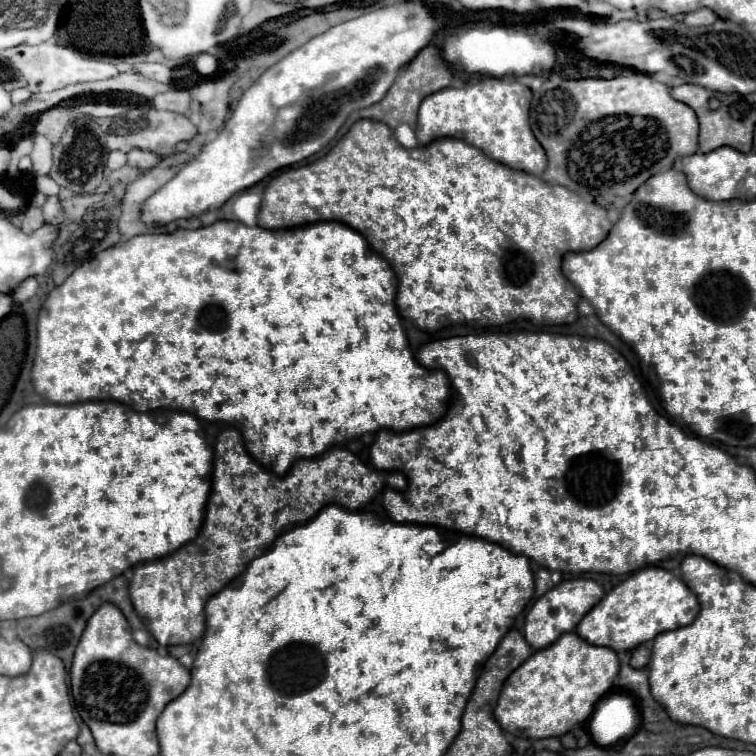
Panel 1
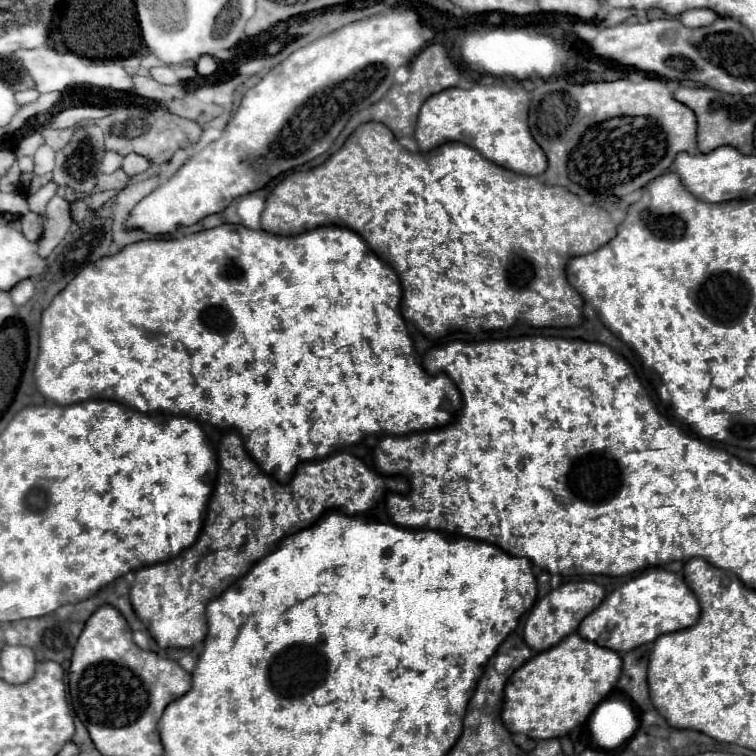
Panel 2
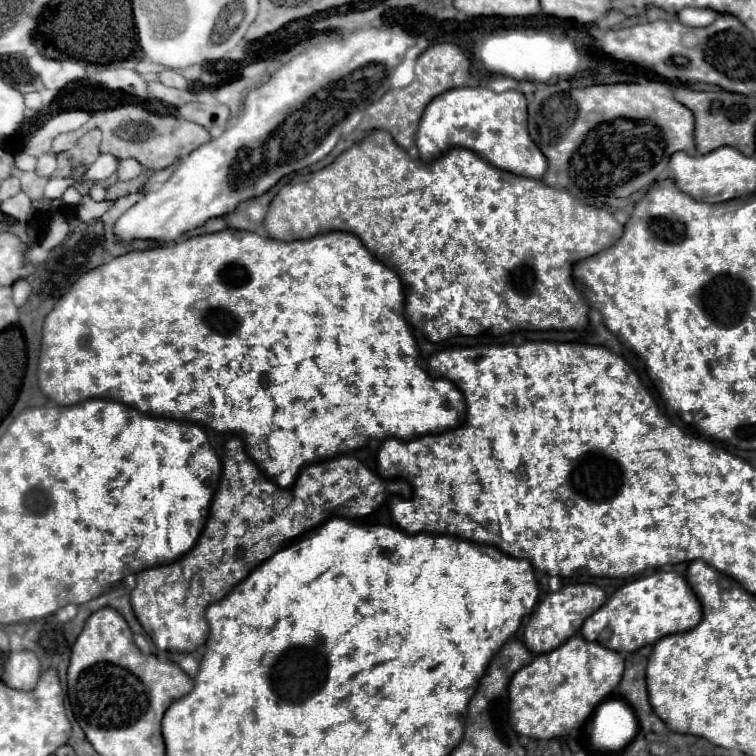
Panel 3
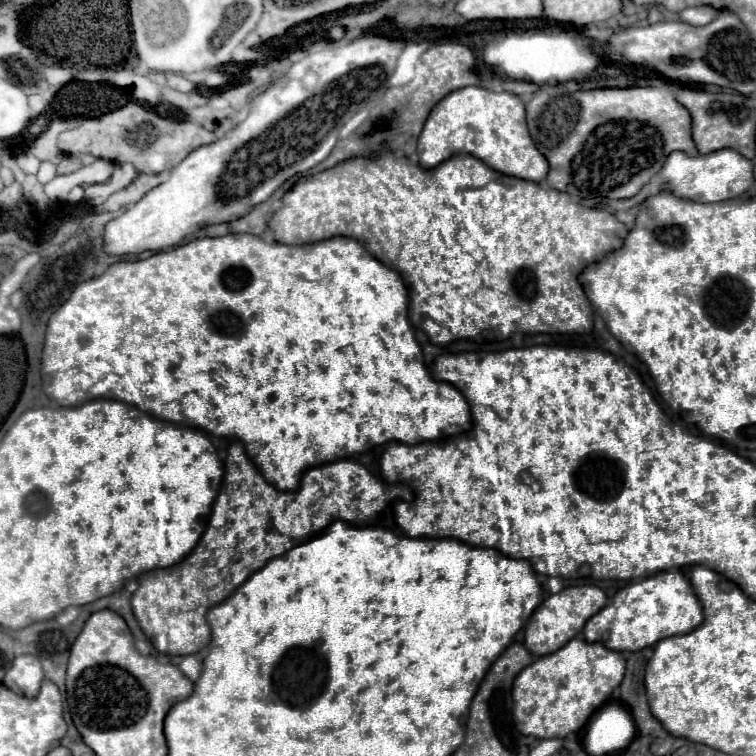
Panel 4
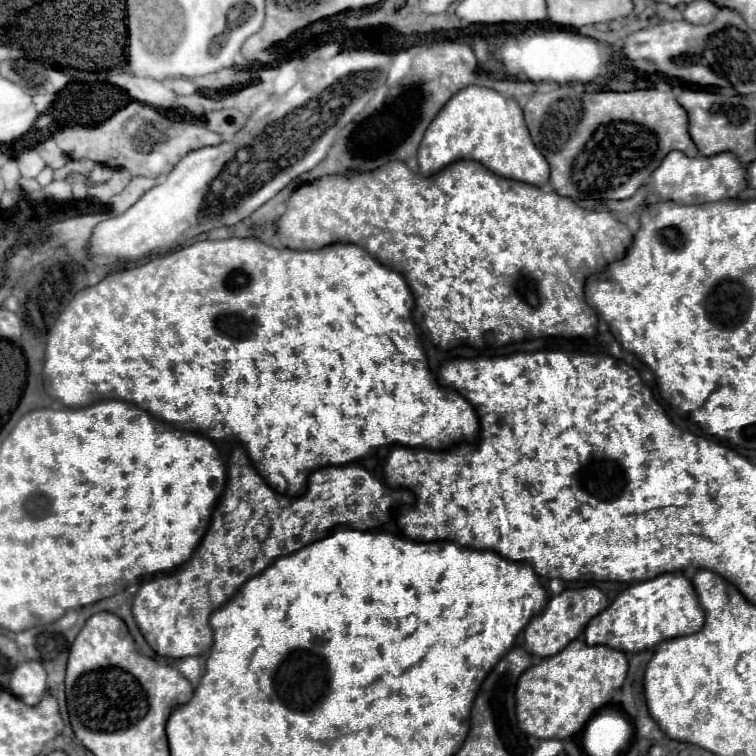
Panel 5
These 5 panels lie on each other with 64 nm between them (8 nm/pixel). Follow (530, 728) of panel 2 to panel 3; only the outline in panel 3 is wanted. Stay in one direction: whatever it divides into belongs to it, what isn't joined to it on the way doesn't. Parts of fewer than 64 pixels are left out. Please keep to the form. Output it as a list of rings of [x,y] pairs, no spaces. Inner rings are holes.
[[[576,634],[556,650],[536,656],[530,664],[520,668],[512,676],[508,686],[508,698],[510,698],[508,720],[518,734],[524,734],[536,740],[552,740],[552,738],[568,736],[572,730],[580,728],[592,716],[596,706],[612,694],[612,690],[618,686],[622,678],[622,672],[624,672],[624,658],[618,652],[604,648],[600,644],[592,644],[584,640],[580,634]]]

